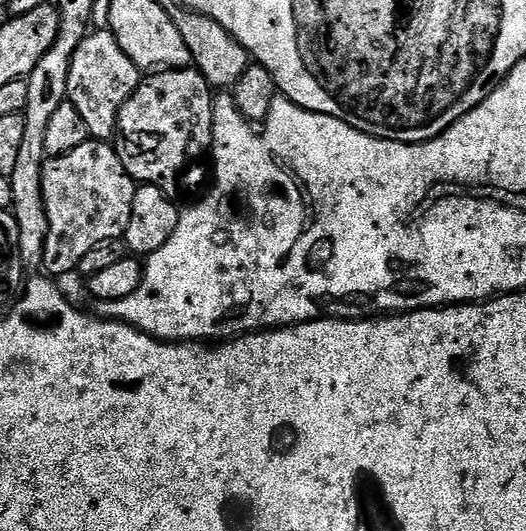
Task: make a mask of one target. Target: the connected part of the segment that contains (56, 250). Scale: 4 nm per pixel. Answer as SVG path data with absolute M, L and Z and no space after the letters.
M91 138L68 154L49 157L42 172L43 204L48 220L42 268L51 277L66 276L77 269L80 258L84 258L84 254L88 254L92 246L100 246L100 242L123 239L128 230L128 221L132 219L135 187L136 181L128 174L128 170L124 170L124 162L120 162L118 149L113 143Z

